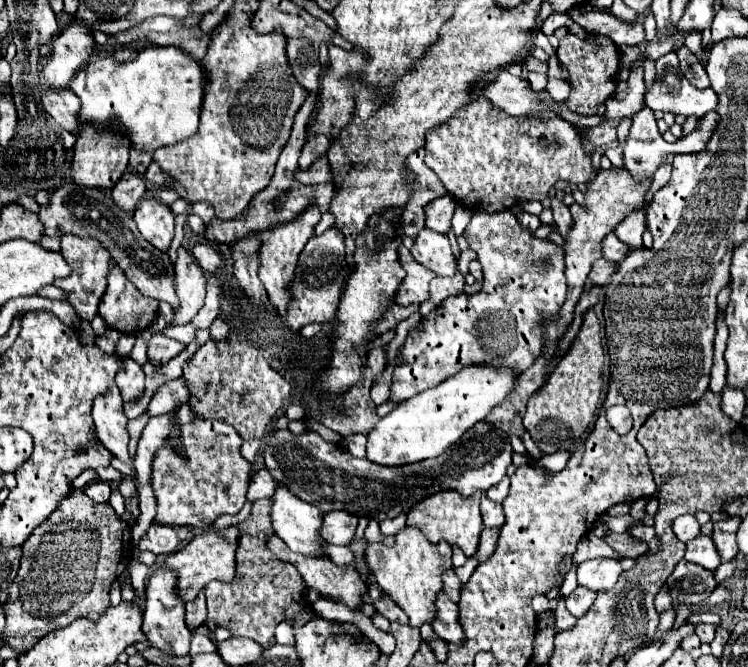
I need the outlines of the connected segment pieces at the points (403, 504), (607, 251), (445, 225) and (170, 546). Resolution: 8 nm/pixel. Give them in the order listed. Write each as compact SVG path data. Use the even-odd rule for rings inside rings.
M479 422L439 458L415 462L411 466L379 466L365 458L355 458L349 452L343 454L343 450L339 450L333 442L323 440L315 430L293 434L291 430L279 428L275 428L267 440L263 458L265 468L277 484L285 486L291 494L317 506L319 510L345 510L349 514L381 522L385 518L395 518L401 512L407 514L417 500L423 500L439 490L459 490L463 498L489 490L503 480L505 470L511 464L511 454L513 448L509 444L509 436L487 422Z
M611 232L607 234L607 238L603 240L603 246L601 246L601 252L603 252L603 258L613 262L613 264L619 264L627 254L629 254L629 248Z
M441 196L433 202L427 204L427 210L425 210L425 226L435 230L435 232L441 232L445 234L449 228L451 228L451 216L453 216L453 210L455 210L455 202L451 200L451 196Z
M151 524L149 530L143 534L139 540L141 550L149 550L157 556L171 554L179 546L179 536L173 526L163 526L163 524Z

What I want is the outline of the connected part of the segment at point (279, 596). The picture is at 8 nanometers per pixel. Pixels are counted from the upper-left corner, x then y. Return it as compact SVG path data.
M257 500L251 508L247 520L237 524L239 528L239 546L237 546L237 574L231 584L209 582L205 586L209 618L215 618L217 626L229 628L233 634L247 636L259 644L269 644L275 632L275 626L283 620L295 618L295 626L311 620L315 612L311 610L303 594L303 578L299 578L295 566L281 562L267 548L267 536L273 534L271 528L271 500Z

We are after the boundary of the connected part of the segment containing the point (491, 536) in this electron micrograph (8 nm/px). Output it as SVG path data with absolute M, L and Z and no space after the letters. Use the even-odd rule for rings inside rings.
M485 528L481 532L481 542L479 542L479 550L475 554L475 558L479 558L481 562L485 562L493 552L495 552L495 546L497 546L497 536L499 536L499 530L491 530L491 528Z

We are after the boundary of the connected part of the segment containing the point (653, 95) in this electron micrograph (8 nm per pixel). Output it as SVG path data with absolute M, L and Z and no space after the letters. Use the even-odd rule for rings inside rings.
M663 58L657 62L657 70L659 76L655 80L655 84L651 88L647 88L645 92L645 106L651 110L661 110L661 112L671 112L671 114L681 114L681 116L697 116L701 118L703 114L707 114L707 110L715 110L717 108L717 94L707 88L707 90L697 90L695 86L691 86L681 72L677 70L677 78L673 76L673 80L677 80L675 86L665 86L661 76L665 74L663 66Z

